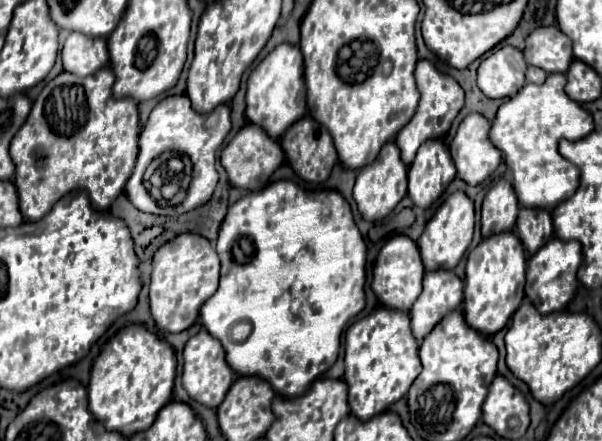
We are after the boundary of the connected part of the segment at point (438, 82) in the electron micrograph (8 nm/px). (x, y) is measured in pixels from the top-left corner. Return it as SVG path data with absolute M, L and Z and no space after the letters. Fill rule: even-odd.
M419 61L417 69L415 69L415 79L417 79L417 85L419 85L419 91L421 91L421 101L419 101L417 113L395 137L395 143L401 149L401 159L403 159L405 165L413 163L415 153L421 147L421 143L425 143L427 139L445 137L451 123L453 123L453 119L457 117L457 113L463 107L463 89L461 89L461 85L451 75L445 75L445 73L437 71L433 63Z

